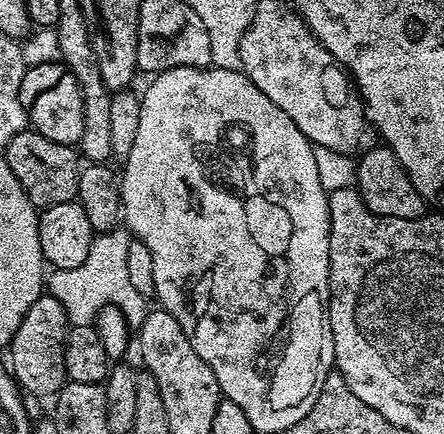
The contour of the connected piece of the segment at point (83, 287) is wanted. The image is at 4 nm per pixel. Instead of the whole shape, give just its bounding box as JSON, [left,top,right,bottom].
[48,226,148,329]

